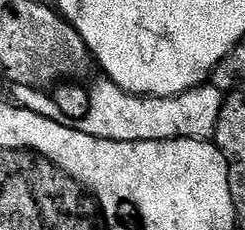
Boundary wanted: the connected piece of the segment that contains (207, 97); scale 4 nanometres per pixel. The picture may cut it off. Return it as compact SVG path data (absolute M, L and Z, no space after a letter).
M101 79L89 90L86 117L76 123L84 135L109 141L173 141L175 137L209 140L215 136L225 94L212 83L184 91L178 97L137 97L125 93L109 79Z

